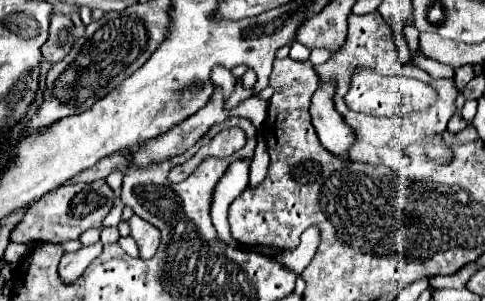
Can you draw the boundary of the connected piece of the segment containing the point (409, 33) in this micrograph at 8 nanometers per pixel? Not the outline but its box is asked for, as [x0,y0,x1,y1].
[404,24,420,62]

